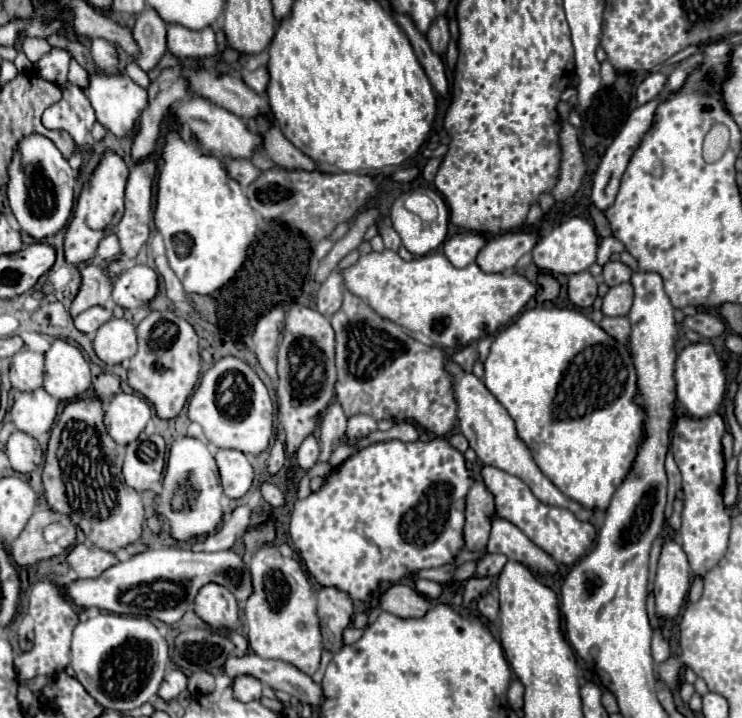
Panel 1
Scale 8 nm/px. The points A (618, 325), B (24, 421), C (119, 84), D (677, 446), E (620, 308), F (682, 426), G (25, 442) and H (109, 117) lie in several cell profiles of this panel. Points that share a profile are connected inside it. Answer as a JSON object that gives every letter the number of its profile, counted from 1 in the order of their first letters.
{"A":1,"B":2,"C":3,"D":4,"E":5,"F":4,"G":6,"H":3}

